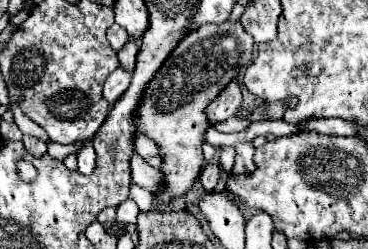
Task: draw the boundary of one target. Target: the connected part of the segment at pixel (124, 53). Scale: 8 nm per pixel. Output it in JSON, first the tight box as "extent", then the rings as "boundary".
{"extent":[119,36,139,70],"boundary":[[[129,36],[127,44],[119,50],[119,60],[123,62],[123,66],[125,66],[127,70],[133,70],[135,60],[137,60],[137,52],[139,52],[139,44],[137,44],[137,40],[135,40],[135,38],[131,38],[131,36]]]}

